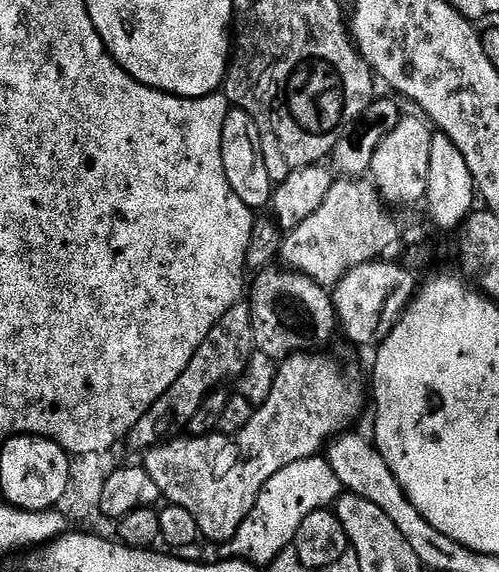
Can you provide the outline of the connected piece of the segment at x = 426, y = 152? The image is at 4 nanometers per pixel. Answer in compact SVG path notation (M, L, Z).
M401 116L398 124L394 124L394 132L390 132L390 136L386 136L386 140L382 140L382 144L378 144L378 148L374 152L370 181L376 187L376 191L380 193L385 203L392 208L397 208L396 206L412 206L415 202L423 203L428 197L430 144L432 143L434 130L423 117L415 117L408 118L408 116Z

